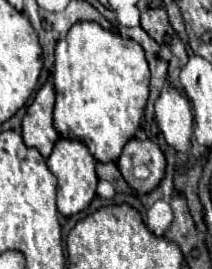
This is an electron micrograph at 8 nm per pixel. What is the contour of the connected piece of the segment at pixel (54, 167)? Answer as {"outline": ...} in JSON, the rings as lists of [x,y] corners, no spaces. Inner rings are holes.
{"outline":[[[59,139],[53,147],[53,153],[47,159],[51,173],[57,177],[57,209],[69,217],[89,207],[95,197],[97,189],[97,175],[95,175],[95,159],[89,153],[87,145],[75,139]]]}

